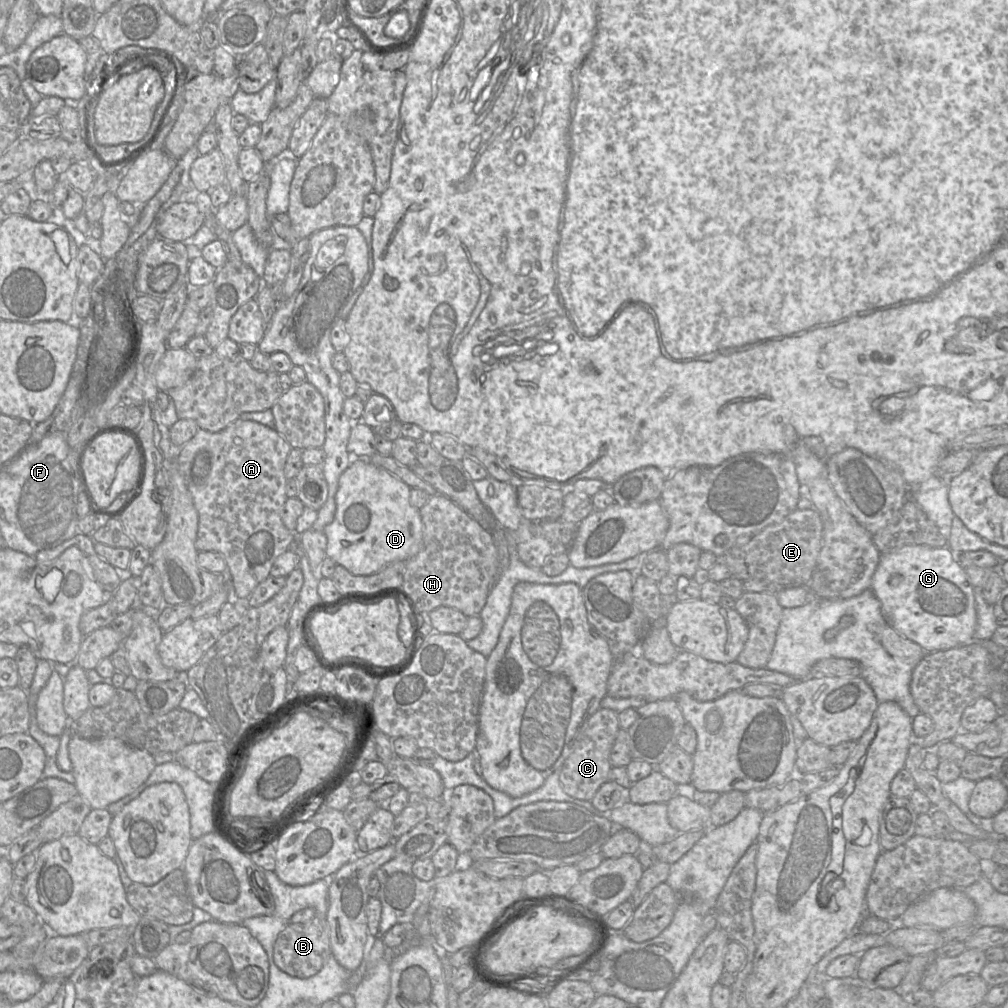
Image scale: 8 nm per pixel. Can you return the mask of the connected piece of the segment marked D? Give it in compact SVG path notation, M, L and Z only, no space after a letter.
M353 458L339 478L336 512L324 533L327 537L326 556L353 575L371 575L396 561L406 561L421 549L423 523L419 509L411 504L410 490L405 482L367 459Z

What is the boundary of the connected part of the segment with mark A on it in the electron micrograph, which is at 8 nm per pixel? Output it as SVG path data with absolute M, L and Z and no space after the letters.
M239 418L219 432L198 429L197 433L188 442L177 450L178 466L198 513L198 532L195 548L198 552L219 552L224 556L227 563L227 577L233 586L233 597L248 599L256 586L270 576L270 570L274 561L286 552L289 544L295 540L295 532L287 529L281 519L281 511L288 498L286 495L287 479L284 474L284 467L291 449L290 444L274 428L269 428L256 421Z

